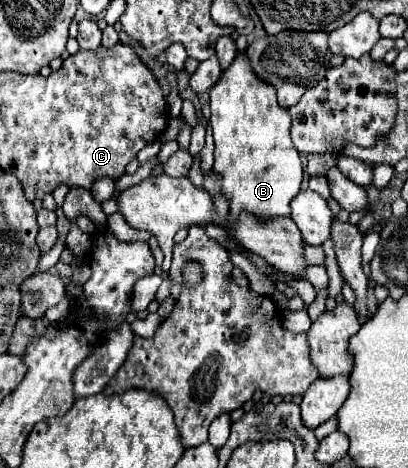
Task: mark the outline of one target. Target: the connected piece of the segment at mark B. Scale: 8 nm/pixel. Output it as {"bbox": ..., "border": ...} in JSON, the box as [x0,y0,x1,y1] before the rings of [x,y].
{"bbox":[210,51,302,219],"border":[[[238,51],[234,63],[210,89],[210,109],[216,143],[212,169],[222,175],[222,193],[230,199],[230,213],[248,209],[262,219],[290,215],[290,201],[302,183],[300,155],[290,139],[290,113],[278,103],[276,89],[252,71],[246,51]]]}

